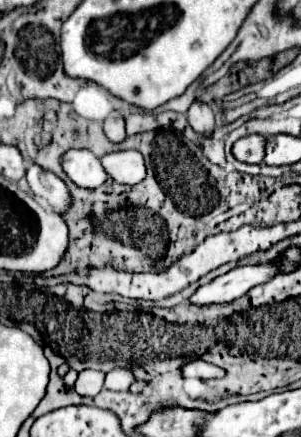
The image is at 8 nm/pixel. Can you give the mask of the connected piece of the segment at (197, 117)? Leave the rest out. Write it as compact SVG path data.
M195 101L187 113L189 125L193 127L195 133L203 135L203 137L211 137L215 131L215 119L213 119L213 107L203 103L203 101Z

